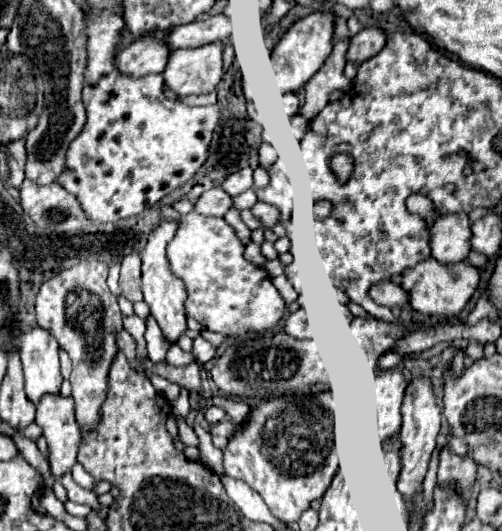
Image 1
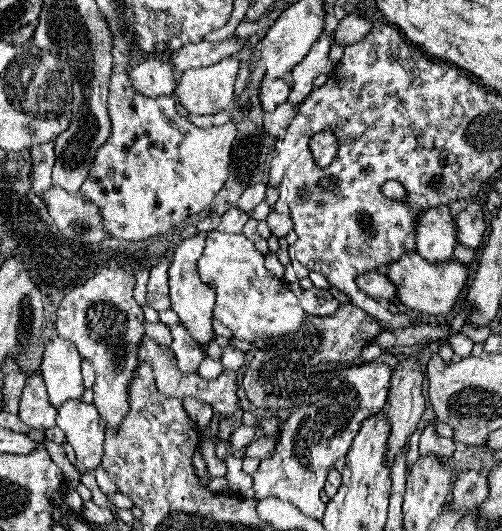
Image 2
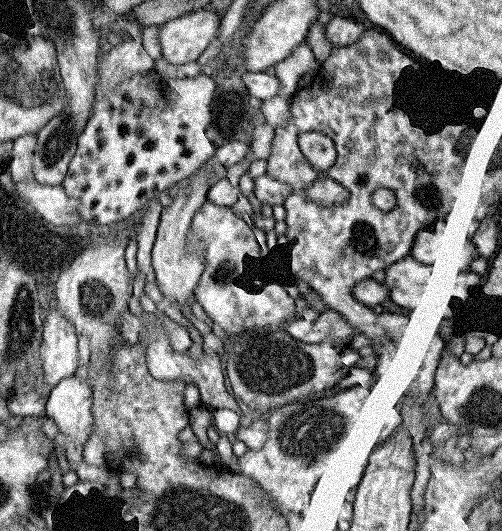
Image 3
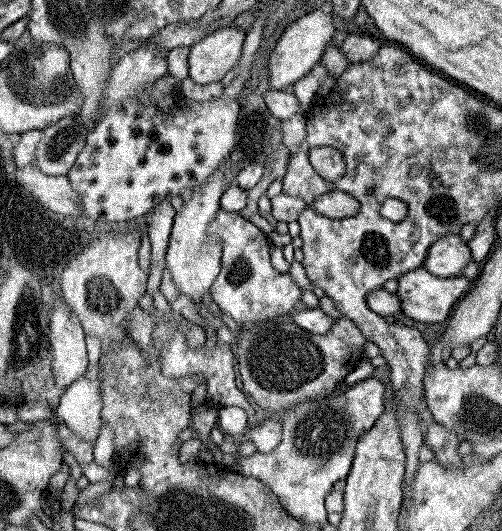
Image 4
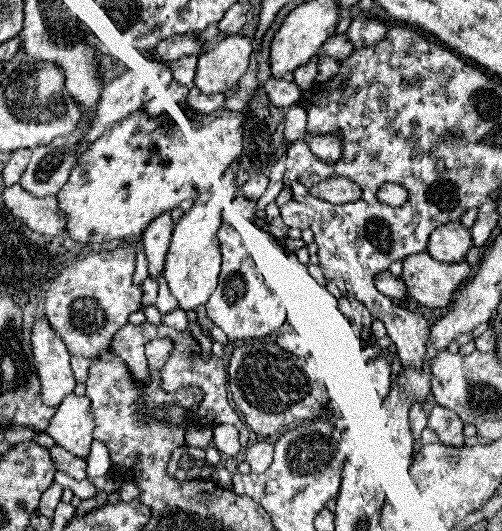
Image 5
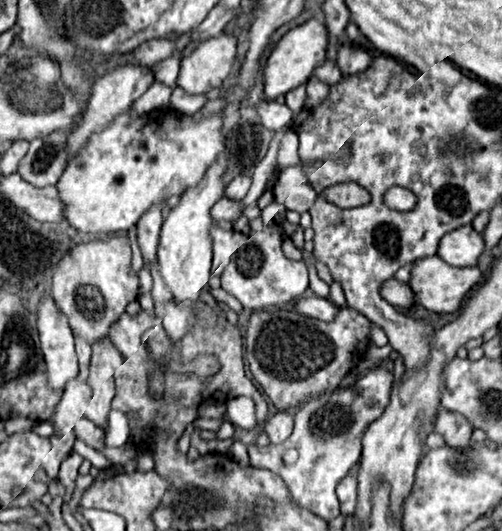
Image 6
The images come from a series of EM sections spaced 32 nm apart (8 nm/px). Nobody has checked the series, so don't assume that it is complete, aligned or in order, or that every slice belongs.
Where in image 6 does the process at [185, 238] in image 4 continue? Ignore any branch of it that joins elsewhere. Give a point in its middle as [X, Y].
[185, 252]

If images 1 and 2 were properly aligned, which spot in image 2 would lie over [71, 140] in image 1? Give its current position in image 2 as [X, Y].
[98, 149]

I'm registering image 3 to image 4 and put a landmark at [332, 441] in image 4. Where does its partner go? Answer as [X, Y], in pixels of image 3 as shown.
[319, 440]

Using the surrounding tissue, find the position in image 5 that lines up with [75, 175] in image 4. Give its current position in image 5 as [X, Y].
[66, 195]

